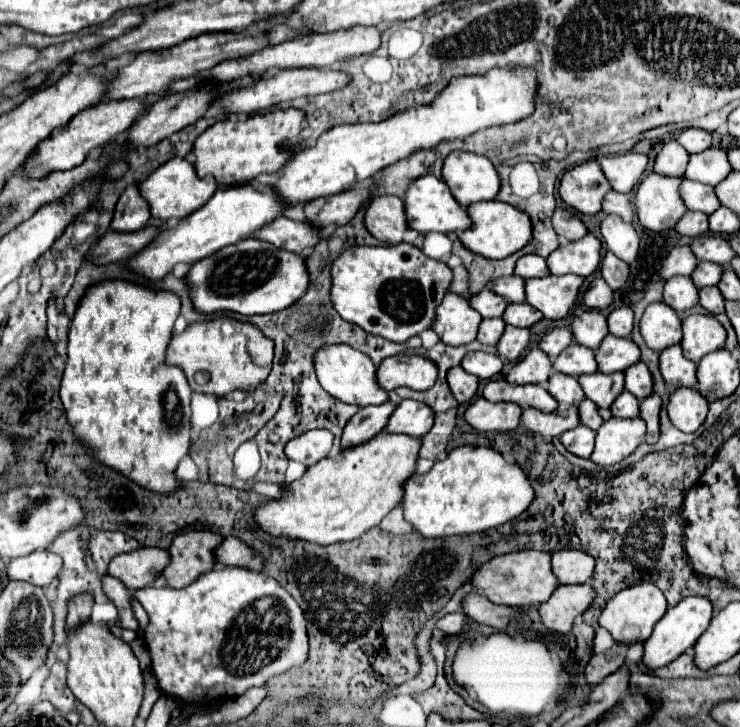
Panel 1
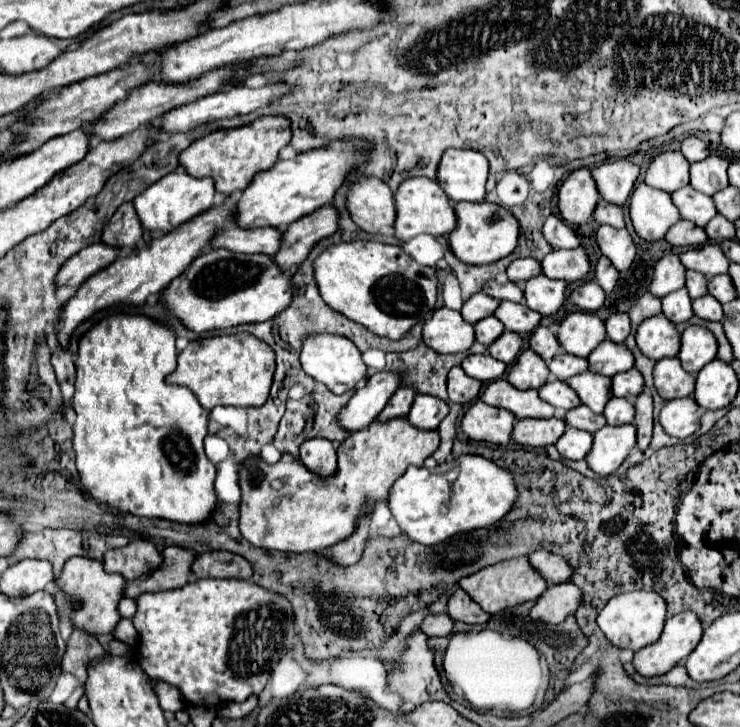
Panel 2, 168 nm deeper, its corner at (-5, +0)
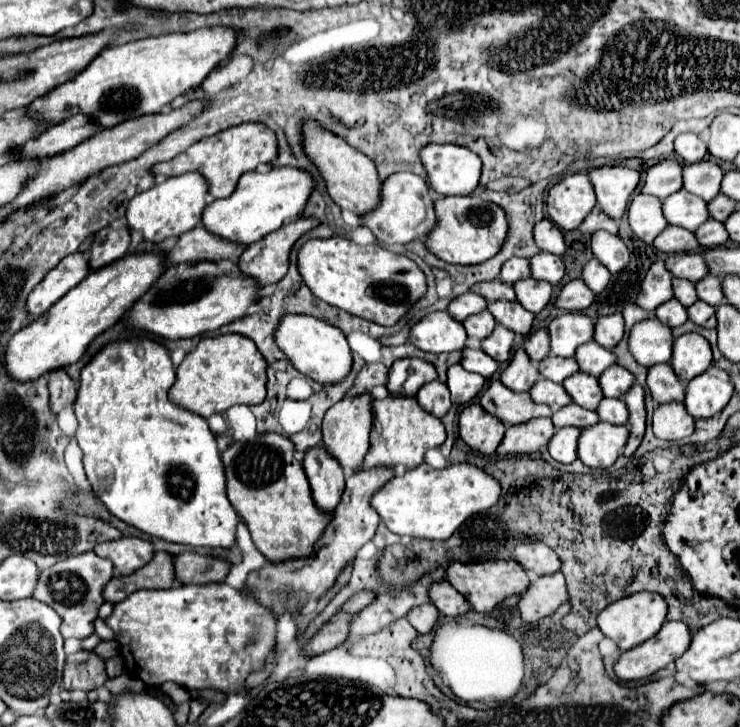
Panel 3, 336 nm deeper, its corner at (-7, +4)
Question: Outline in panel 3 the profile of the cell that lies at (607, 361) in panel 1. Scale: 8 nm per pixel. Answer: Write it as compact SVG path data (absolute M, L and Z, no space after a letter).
M596 340L582 344L576 350L576 360L580 364L580 372L586 372L590 376L600 376L606 368L616 364L616 354L600 344Z

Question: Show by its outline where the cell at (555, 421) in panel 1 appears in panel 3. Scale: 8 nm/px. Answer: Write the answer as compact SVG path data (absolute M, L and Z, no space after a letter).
M550 418L528 420L524 424L508 426L506 436L498 448L498 454L532 454L542 450L554 436L554 424Z

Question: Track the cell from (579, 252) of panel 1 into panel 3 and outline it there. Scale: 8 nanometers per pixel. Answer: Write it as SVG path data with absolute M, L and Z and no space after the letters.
M540 252L540 254L532 256L530 268L532 268L532 278L548 280L550 284L558 284L566 274L566 266L564 266L562 256L556 256L550 252Z

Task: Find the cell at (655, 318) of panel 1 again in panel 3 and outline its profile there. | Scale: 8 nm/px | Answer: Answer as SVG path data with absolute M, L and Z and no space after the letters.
M656 318L638 322L630 332L630 352L646 368L668 362L672 356L672 330Z

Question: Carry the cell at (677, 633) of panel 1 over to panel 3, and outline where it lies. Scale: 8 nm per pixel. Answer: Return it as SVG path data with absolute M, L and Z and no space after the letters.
M668 620L656 636L624 652L616 662L614 670L620 680L640 680L666 668L670 662L680 658L692 642L688 624Z

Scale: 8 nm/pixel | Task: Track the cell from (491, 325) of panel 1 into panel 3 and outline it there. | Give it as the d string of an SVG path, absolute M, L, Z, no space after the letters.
M484 310L484 312L476 314L476 316L466 318L462 324L464 324L468 336L474 336L474 338L478 338L478 340L484 340L484 338L490 336L492 330L496 328L496 320L494 320L494 316L492 316L488 310Z

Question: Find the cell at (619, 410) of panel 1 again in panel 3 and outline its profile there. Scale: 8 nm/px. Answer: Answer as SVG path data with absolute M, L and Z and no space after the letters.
M604 398L596 412L602 422L610 422L610 424L626 424L628 422L628 408L624 408L624 400Z

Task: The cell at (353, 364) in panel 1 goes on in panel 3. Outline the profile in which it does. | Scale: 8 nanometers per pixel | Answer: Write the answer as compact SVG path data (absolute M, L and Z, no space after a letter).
M286 314L276 330L276 342L280 350L284 350L284 354L304 376L320 384L342 382L352 370L354 360L346 336L326 320L318 320L314 316L302 316L302 314Z

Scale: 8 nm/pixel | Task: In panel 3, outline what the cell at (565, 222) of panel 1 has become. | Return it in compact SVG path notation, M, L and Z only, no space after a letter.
M544 218L534 226L534 240L536 240L538 248L544 252L564 254L568 250L562 230L558 226L554 226L550 218Z

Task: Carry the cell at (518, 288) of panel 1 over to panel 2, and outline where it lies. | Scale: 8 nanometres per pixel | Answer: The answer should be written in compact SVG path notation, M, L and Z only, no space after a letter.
M490 280L482 286L482 292L496 298L496 300L510 300L510 302L522 302L522 288L514 282L506 282L506 284L498 284L496 280Z

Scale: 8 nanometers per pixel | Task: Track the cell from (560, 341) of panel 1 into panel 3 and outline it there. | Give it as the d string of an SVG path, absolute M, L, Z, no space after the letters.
M538 328L524 338L524 350L532 358L532 362L540 362L550 354L550 336L546 328Z

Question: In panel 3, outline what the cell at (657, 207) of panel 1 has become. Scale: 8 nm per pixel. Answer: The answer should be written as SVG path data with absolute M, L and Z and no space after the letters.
M636 194L628 208L630 228L644 242L654 242L654 238L668 226L662 212L662 200L648 194Z

